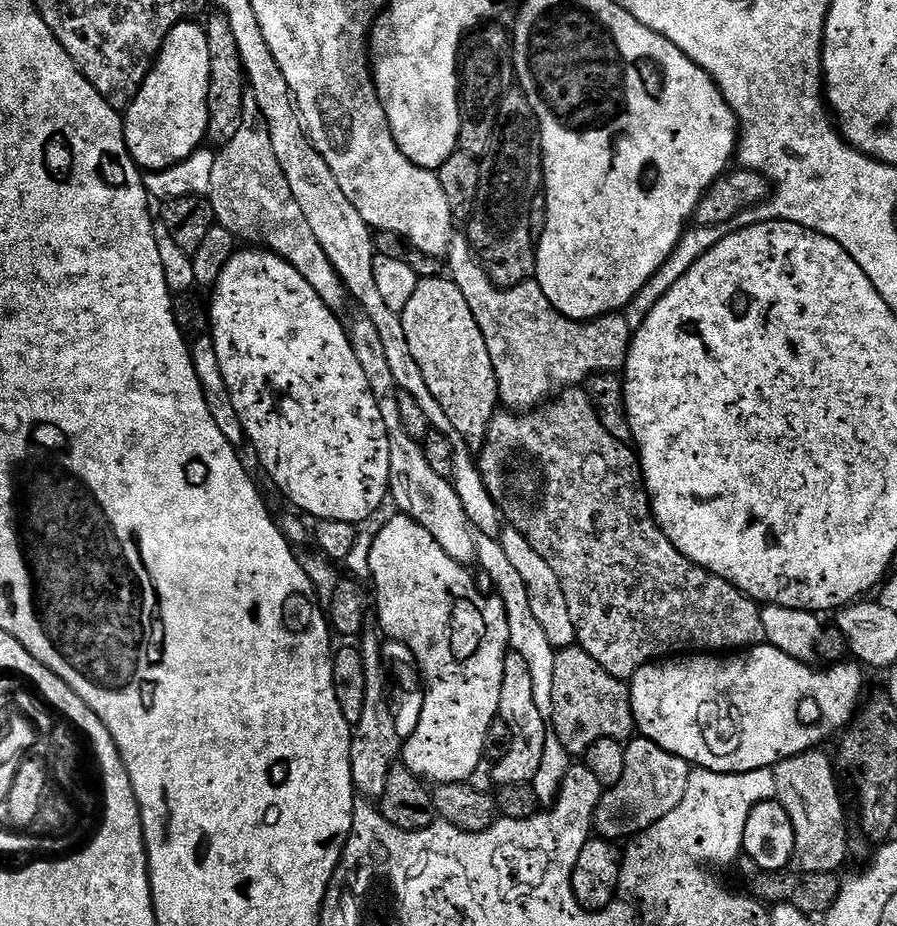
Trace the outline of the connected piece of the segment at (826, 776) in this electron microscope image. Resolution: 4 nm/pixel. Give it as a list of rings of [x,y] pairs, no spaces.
[[[824,750],[802,752],[776,765],[777,797],[794,828],[795,859],[806,872],[839,873],[848,856],[848,820],[836,785],[834,760]]]

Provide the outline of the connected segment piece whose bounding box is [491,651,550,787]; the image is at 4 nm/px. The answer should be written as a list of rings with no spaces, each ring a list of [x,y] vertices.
[[[509,651],[502,666],[502,698],[500,699],[499,719],[512,725],[512,741],[506,758],[491,765],[492,780],[499,787],[514,783],[531,785],[534,774],[538,774],[538,765],[542,762],[542,750],[546,750],[546,734],[550,731],[546,723],[546,712],[539,708],[538,698],[530,679],[530,666],[522,654]]]

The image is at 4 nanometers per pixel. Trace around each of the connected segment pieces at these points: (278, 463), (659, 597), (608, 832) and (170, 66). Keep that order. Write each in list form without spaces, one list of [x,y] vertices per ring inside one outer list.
[[[248,246],[243,250],[232,253],[230,262],[222,270],[218,282],[211,289],[210,303],[208,304],[208,319],[210,321],[210,335],[214,342],[214,350],[218,354],[218,366],[222,366],[222,378],[226,378],[226,386],[230,398],[234,402],[234,410],[238,410],[238,418],[244,427],[247,443],[252,443],[264,472],[276,483],[276,488],[299,510],[305,517],[314,516],[319,520],[333,520],[334,522],[346,522],[355,526],[362,525],[363,520],[368,520],[380,507],[384,500],[389,499],[388,479],[390,478],[390,442],[386,422],[382,418],[382,410],[378,410],[376,396],[370,390],[370,382],[366,382],[366,374],[362,371],[358,358],[354,355],[352,343],[348,337],[348,328],[340,325],[340,320],[335,311],[318,298],[314,286],[290,266],[281,256],[260,246]]]
[[[583,387],[565,388],[555,398],[549,399],[535,410],[497,411],[489,423],[489,429],[486,430],[485,444],[478,453],[478,463],[482,478],[486,482],[486,490],[490,490],[490,498],[494,498],[494,502],[499,506],[503,519],[519,530],[526,542],[530,542],[530,546],[534,546],[534,550],[542,554],[542,558],[546,558],[550,570],[554,570],[554,574],[559,578],[562,594],[566,594],[566,606],[570,606],[570,618],[574,618],[576,644],[586,650],[586,654],[590,654],[590,658],[594,658],[594,662],[598,662],[602,670],[614,674],[619,680],[627,681],[643,664],[651,664],[673,654],[720,654],[725,650],[747,650],[764,640],[761,605],[745,596],[730,582],[711,576],[705,568],[690,562],[690,558],[679,552],[670,542],[670,538],[666,538],[666,534],[657,526],[648,493],[642,483],[637,453],[628,444],[618,442],[618,438],[606,434]]]
[[[643,738],[629,739],[626,744],[626,770],[622,779],[603,793],[593,816],[595,835],[613,842],[620,842],[623,836],[639,836],[679,806],[685,797],[687,780],[692,771],[685,760],[662,750],[662,746]]]
[[[181,22],[166,34],[160,55],[156,57],[152,70],[142,82],[138,94],[123,113],[124,137],[128,153],[136,167],[145,173],[161,172],[170,165],[190,158],[205,143],[208,135],[208,90],[212,81],[212,44],[208,32],[200,22]]]

